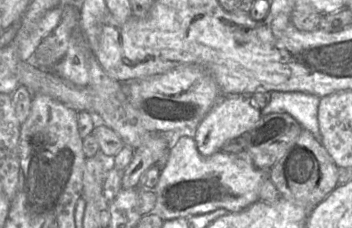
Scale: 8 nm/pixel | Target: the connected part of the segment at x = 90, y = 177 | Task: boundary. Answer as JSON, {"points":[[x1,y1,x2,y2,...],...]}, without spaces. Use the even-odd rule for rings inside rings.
{"points":[[102,152,95,156,86,158,83,177,82,197,86,202,94,202,99,210,108,209,108,205,103,197,103,185,108,171,113,167,113,157,107,157]]}

